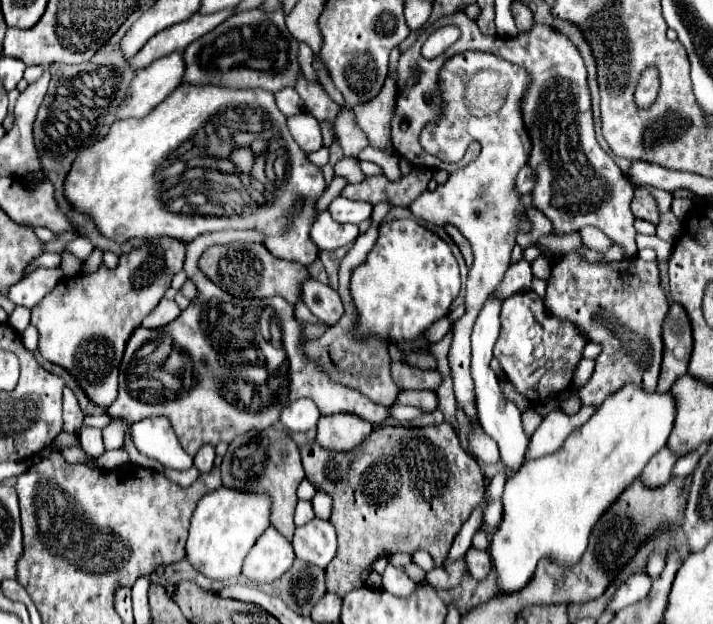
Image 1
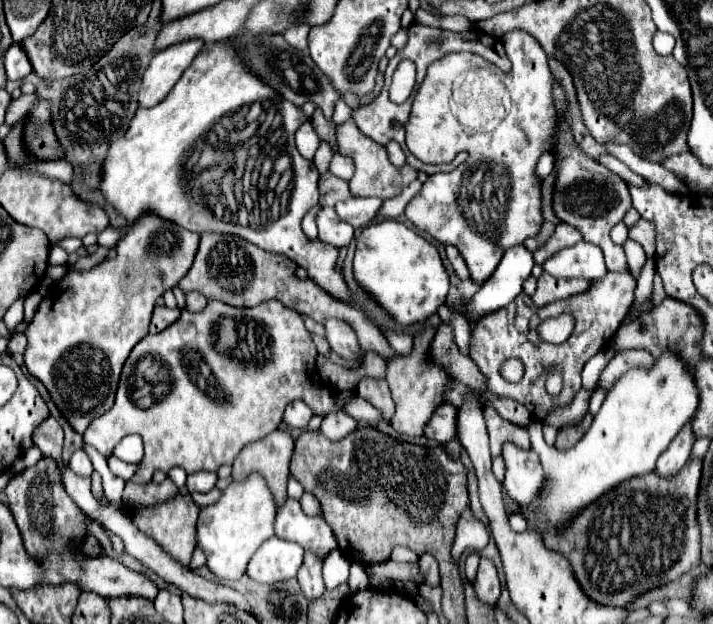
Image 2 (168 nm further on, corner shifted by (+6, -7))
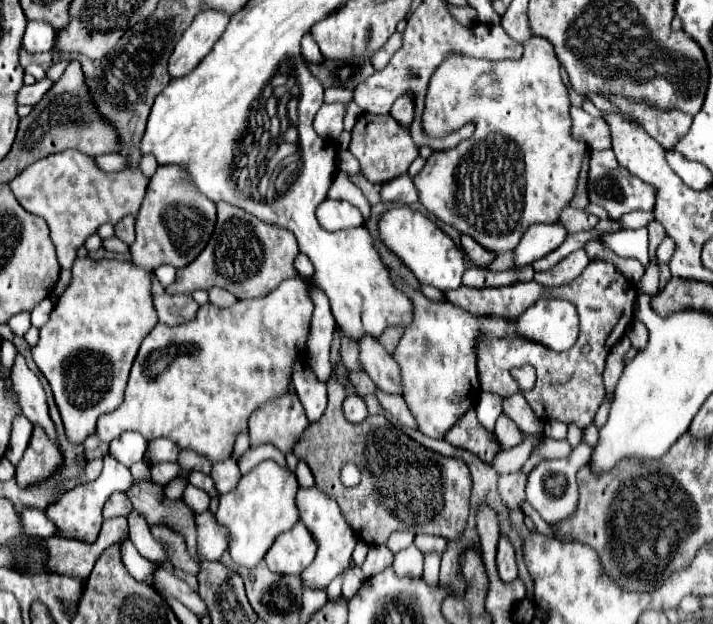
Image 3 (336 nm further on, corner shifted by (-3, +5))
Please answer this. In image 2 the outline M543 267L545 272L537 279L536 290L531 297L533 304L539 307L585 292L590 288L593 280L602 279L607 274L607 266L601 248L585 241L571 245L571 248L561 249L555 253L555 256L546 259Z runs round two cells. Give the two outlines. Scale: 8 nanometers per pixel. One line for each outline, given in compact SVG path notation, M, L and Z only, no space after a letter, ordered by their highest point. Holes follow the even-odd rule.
M581 241L563 248L555 256L546 259L544 271L551 276L563 278L582 277L593 282L602 279L607 274L604 254L599 246Z
M543 272L537 279L534 295L531 297L536 306L546 306L557 300L562 301L569 296L578 295L590 288L590 281L579 278L563 278L551 276Z

